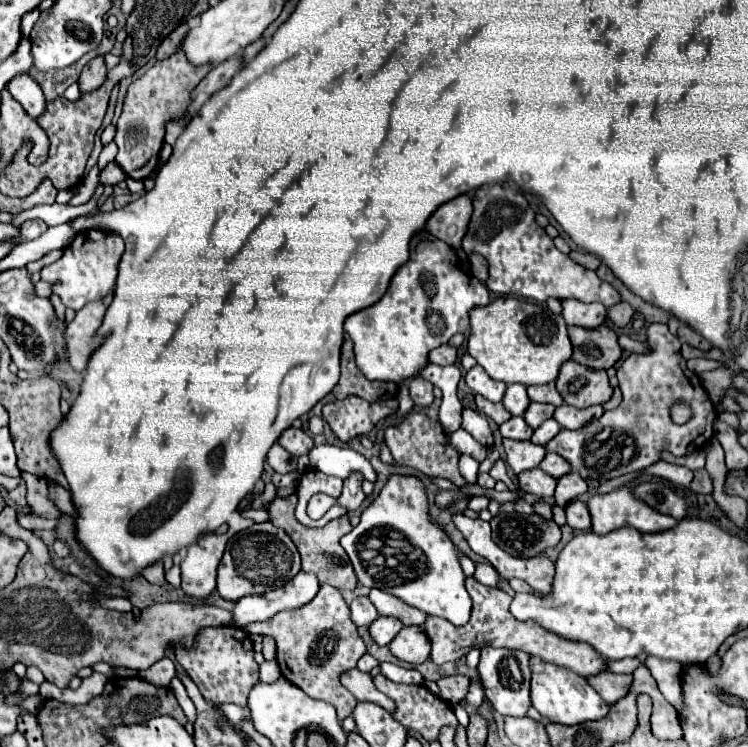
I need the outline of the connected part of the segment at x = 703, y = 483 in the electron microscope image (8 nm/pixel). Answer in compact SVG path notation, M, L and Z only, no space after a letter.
M697 469L695 471L695 479L691 483L691 489L695 493L711 493L713 491L713 485L711 485L711 477L705 469Z

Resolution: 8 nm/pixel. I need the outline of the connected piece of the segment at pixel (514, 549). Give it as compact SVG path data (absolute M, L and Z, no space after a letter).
M499 513L491 521L493 541L513 557L535 557L561 541L561 529L537 513Z

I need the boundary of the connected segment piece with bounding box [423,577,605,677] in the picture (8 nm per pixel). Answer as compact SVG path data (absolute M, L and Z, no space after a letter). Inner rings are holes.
M467 577L465 585L467 585L467 591L469 591L469 595L473 599L471 619L469 619L467 625L455 627L447 619L433 617L433 615L429 615L425 619L423 629L425 629L425 633L427 633L427 637L431 641L431 647L433 647L431 649L431 661L435 665L457 661L459 657L467 655L473 647L481 649L485 645L491 645L491 647L517 649L517 651L525 651L529 655L537 655L537 657L549 661L549 663L555 663L555 665L561 665L565 669L571 669L573 673L583 675L583 677L595 675L597 671L605 669L605 659L591 645L577 643L577 641L565 641L563 637L555 637L555 633L549 633L547 629L541 629L539 625L517 621L509 613L511 597L505 591L501 591L497 587L481 585L475 577ZM461 649L467 649L467 651L461 651Z

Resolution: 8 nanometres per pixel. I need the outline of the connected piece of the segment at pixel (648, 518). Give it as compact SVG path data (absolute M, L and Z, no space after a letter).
M627 487L593 495L587 501L587 507L591 513L591 529L599 535L615 531L617 527L633 527L641 533L661 533L677 525L677 519L661 515L643 501L637 501Z

